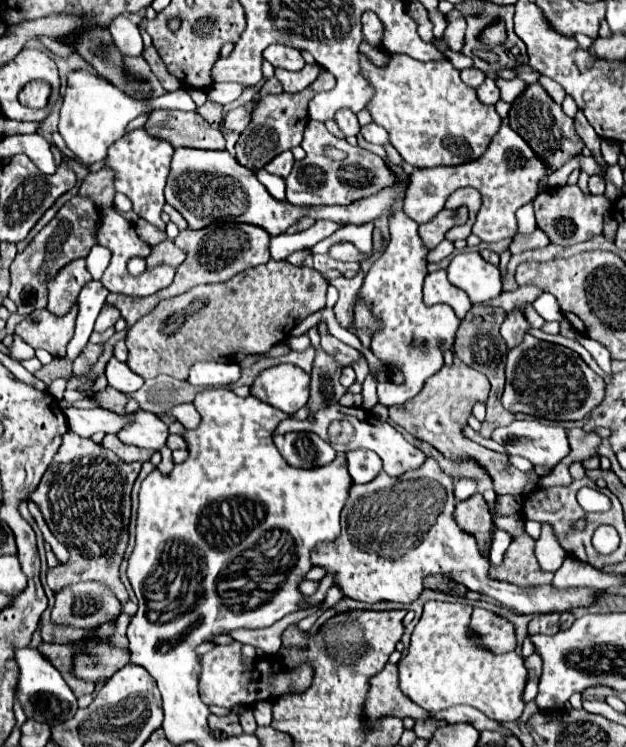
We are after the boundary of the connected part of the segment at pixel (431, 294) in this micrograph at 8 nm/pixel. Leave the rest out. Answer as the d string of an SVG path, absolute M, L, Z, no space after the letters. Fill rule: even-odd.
M434 271L428 273L424 279L424 303L426 305L438 305L438 303L446 303L454 309L454 313L464 319L464 315L470 311L472 303L468 299L468 295L454 287L448 279L446 279L446 271Z

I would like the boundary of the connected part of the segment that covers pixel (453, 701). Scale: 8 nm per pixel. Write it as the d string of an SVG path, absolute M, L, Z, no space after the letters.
M428 601L412 633L408 655L398 663L400 691L426 711L442 711L452 705L472 705L498 723L516 721L522 715L526 667L518 653L494 655L478 647L468 635L466 625L472 615L468 603Z

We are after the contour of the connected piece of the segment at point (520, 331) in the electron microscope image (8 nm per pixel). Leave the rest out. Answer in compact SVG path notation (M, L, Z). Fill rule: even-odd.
M516 309L516 311L506 315L506 319L504 319L502 327L500 327L500 335L504 337L508 349L512 349L522 341L522 337L528 333L528 329L530 329L530 323L526 321L524 311Z

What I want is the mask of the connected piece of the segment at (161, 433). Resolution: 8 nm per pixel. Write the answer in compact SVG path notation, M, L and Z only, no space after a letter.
M138 409L134 419L118 433L118 439L126 445L158 451L168 437L168 425L154 413Z

